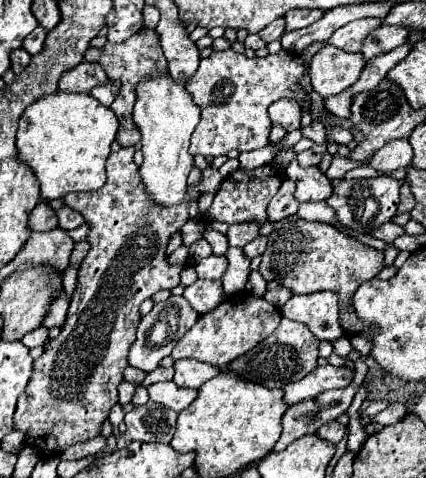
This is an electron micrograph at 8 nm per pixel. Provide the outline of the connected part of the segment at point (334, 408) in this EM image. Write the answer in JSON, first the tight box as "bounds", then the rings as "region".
{"bounds":[273,389,355,453],"region":[[[355,389],[327,391],[321,393],[321,397],[317,397],[315,401],[301,401],[301,405],[293,405],[293,409],[287,409],[283,415],[283,433],[273,447],[273,453],[283,451],[289,443],[303,435],[315,433],[323,423],[337,419],[349,409],[353,395]]]}

